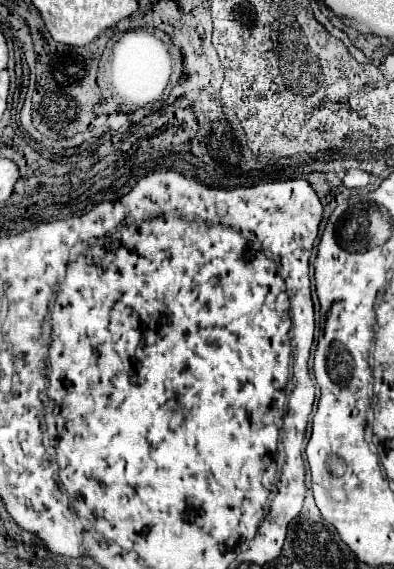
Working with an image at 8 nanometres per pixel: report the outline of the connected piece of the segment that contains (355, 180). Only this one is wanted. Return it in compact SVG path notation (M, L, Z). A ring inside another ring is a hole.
M351 169L351 171L347 171L347 175L343 177L343 183L345 183L345 187L349 187L349 189L363 189L369 185L369 173L358 169Z

